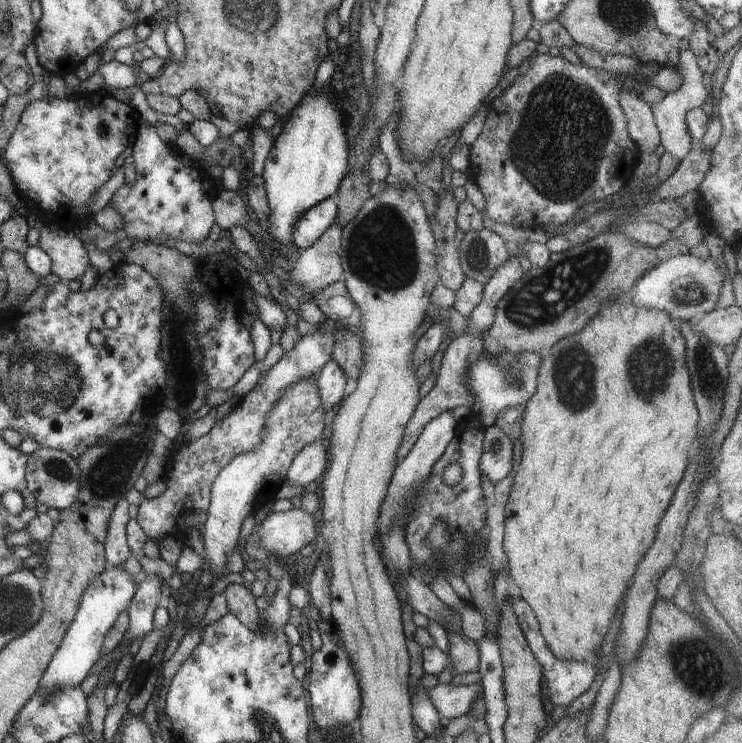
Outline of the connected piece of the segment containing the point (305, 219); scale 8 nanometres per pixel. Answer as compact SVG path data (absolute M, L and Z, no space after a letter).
M336 195L314 204L312 208L300 216L294 226L294 242L301 249L312 246L319 236L336 220L338 206Z

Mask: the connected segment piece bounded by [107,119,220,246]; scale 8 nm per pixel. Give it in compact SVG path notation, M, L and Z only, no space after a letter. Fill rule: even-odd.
M141 119L135 130L130 160L136 169L136 182L120 186L113 194L108 206L115 208L122 216L127 241L147 240L152 244L166 246L161 234L168 239L202 243L214 226L213 199L220 193L219 186L193 158L181 153L179 148L166 143L156 133L156 126Z

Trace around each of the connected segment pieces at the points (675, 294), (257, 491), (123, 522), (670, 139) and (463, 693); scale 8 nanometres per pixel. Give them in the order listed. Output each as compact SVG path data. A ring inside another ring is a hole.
M691 253L675 256L674 258L664 260L664 262L658 262L655 267L635 282L636 286L633 285L630 292L632 294L630 302L634 306L638 306L638 308L656 308L660 312L666 312L666 314L672 316L672 320L676 320L676 318L678 320L693 320L703 313L710 312L716 308L720 289L725 278L724 272L719 264L711 257L708 260L702 260L702 258L696 258Z
M310 376L286 388L286 392L268 412L268 418L264 422L264 440L260 442L260 446L256 446L252 452L236 456L230 464L222 468L214 480L203 530L206 550L204 557L214 578L221 579L226 574L228 554L239 544L240 528L246 516L253 514L256 508L265 508L270 501L277 499L276 494L287 480L288 469L296 454L308 444L322 438L326 413L320 400L316 378L317 376Z
M122 498L112 510L108 520L108 532L104 548L106 548L106 558L110 564L121 566L132 555L132 550L127 543L126 526L130 522L130 508L128 501Z
M691 49L681 50L681 63L683 83L675 92L668 93L658 104L651 106L656 124L662 136L662 143L667 146L667 150L674 154L678 160L686 158L692 146L692 136L688 132L686 124L686 113L696 107L701 107L706 102L707 92L702 82L702 72L698 66L698 60Z
M437 683L434 688L427 688L426 694L442 720L466 715L470 706L474 705L478 696L484 699L484 688L481 683L454 685Z

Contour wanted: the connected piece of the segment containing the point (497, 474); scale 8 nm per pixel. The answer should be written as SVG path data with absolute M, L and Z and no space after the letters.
M495 424L487 427L483 440L483 454L480 458L480 472L492 484L506 478L514 466L514 444L511 436Z

